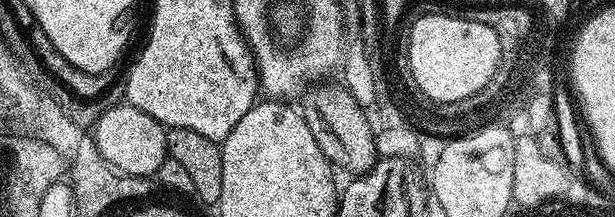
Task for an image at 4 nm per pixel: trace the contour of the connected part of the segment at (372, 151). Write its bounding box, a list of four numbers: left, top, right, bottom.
[300,83,377,174]

